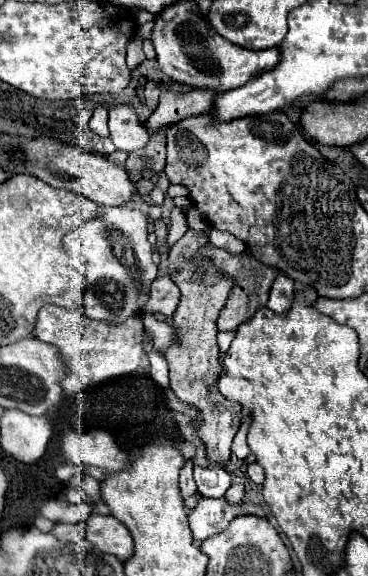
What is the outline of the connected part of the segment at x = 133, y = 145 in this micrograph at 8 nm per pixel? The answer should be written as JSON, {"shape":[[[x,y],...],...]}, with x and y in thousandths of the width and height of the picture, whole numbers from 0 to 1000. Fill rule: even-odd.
{"shape":[[[307,182],[296,189],[296,227],[318,259],[372,262],[405,245],[405,227],[394,227],[394,217],[378,214],[361,186],[351,182]]]}

